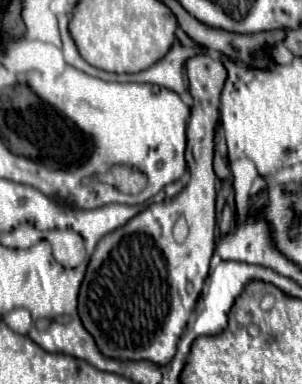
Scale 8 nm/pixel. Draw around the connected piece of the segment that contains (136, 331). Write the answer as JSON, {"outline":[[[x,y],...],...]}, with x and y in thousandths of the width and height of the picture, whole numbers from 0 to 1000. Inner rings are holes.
{"outline":[[[695,141],[642,146],[616,161],[616,198],[629,214],[636,245],[636,292],[616,339],[616,422],[629,443],[623,484],[583,510],[536,531],[503,531],[464,557],[450,557],[404,594],[351,609],[291,688],[278,740],[258,771],[258,813],[285,849],[285,859],[318,880],[338,922],[364,932],[404,938],[497,938],[510,948],[550,948],[570,938],[583,917],[583,896],[623,844],[642,786],[662,771],[675,724],[689,719],[695,672],[712,651],[715,615],[715,453],[702,438],[709,411],[709,349],[728,297],[728,240],[748,208],[748,177],[722,151],[695,151]],[[609,568],[623,583],[623,615],[609,630],[576,625],[576,583]]]}

